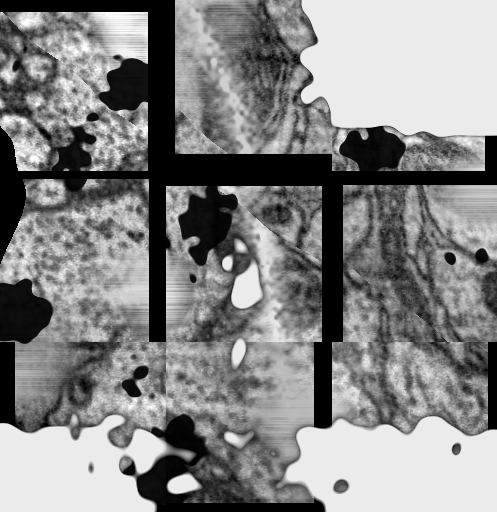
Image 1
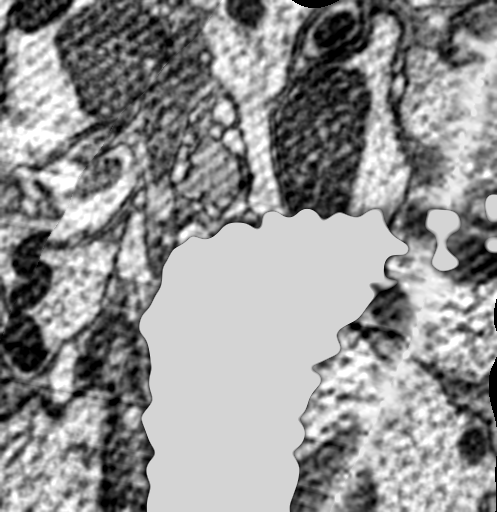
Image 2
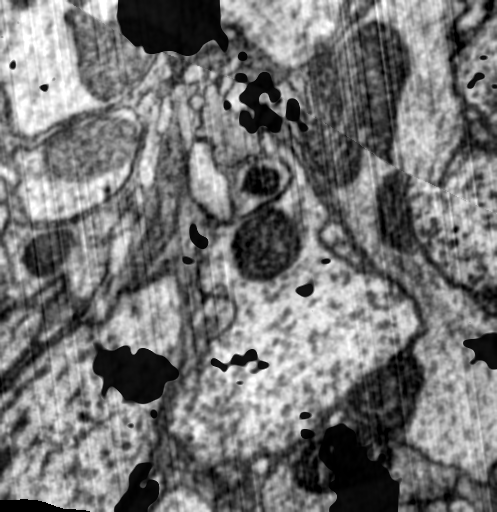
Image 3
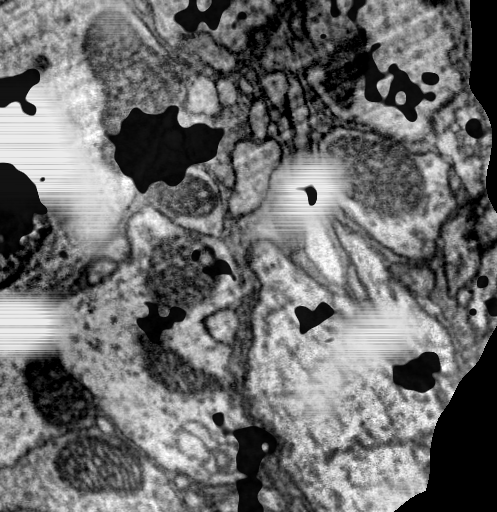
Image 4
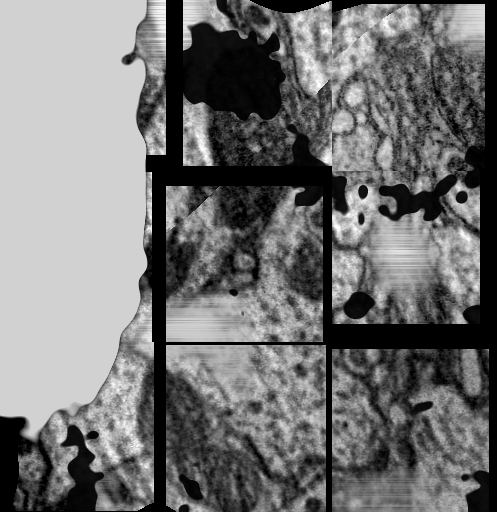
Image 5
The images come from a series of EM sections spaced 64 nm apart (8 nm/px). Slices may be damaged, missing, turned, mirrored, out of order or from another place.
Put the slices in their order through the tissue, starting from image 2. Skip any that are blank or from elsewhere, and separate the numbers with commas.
2, 5, 1, 3, 4

